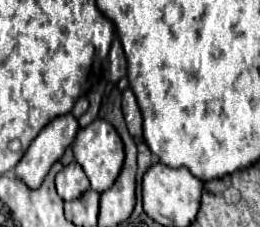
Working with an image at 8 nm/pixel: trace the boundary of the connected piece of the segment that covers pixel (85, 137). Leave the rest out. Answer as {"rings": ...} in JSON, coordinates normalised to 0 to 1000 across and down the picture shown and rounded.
{"rings":[[[365,524],[342,559],[312,568],[296,586],[281,674],[288,674],[288,709],[319,736],[327,771],[342,780],[350,833],[365,833],[373,850],[396,850],[396,841],[435,824],[435,806],[458,780],[465,736],[473,736],[481,656],[473,656],[473,621],[465,621],[458,586],[442,577],[442,559],[427,542],[412,542],[396,524]]]}

